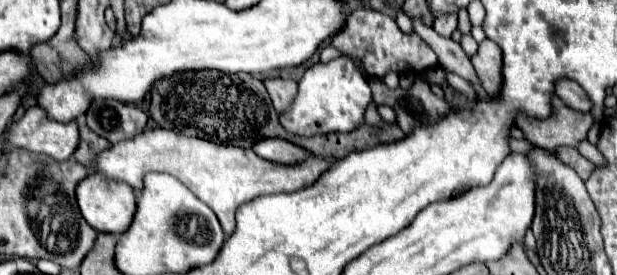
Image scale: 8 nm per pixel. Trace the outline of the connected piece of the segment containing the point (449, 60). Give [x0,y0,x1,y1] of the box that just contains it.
[411,18,479,84]

